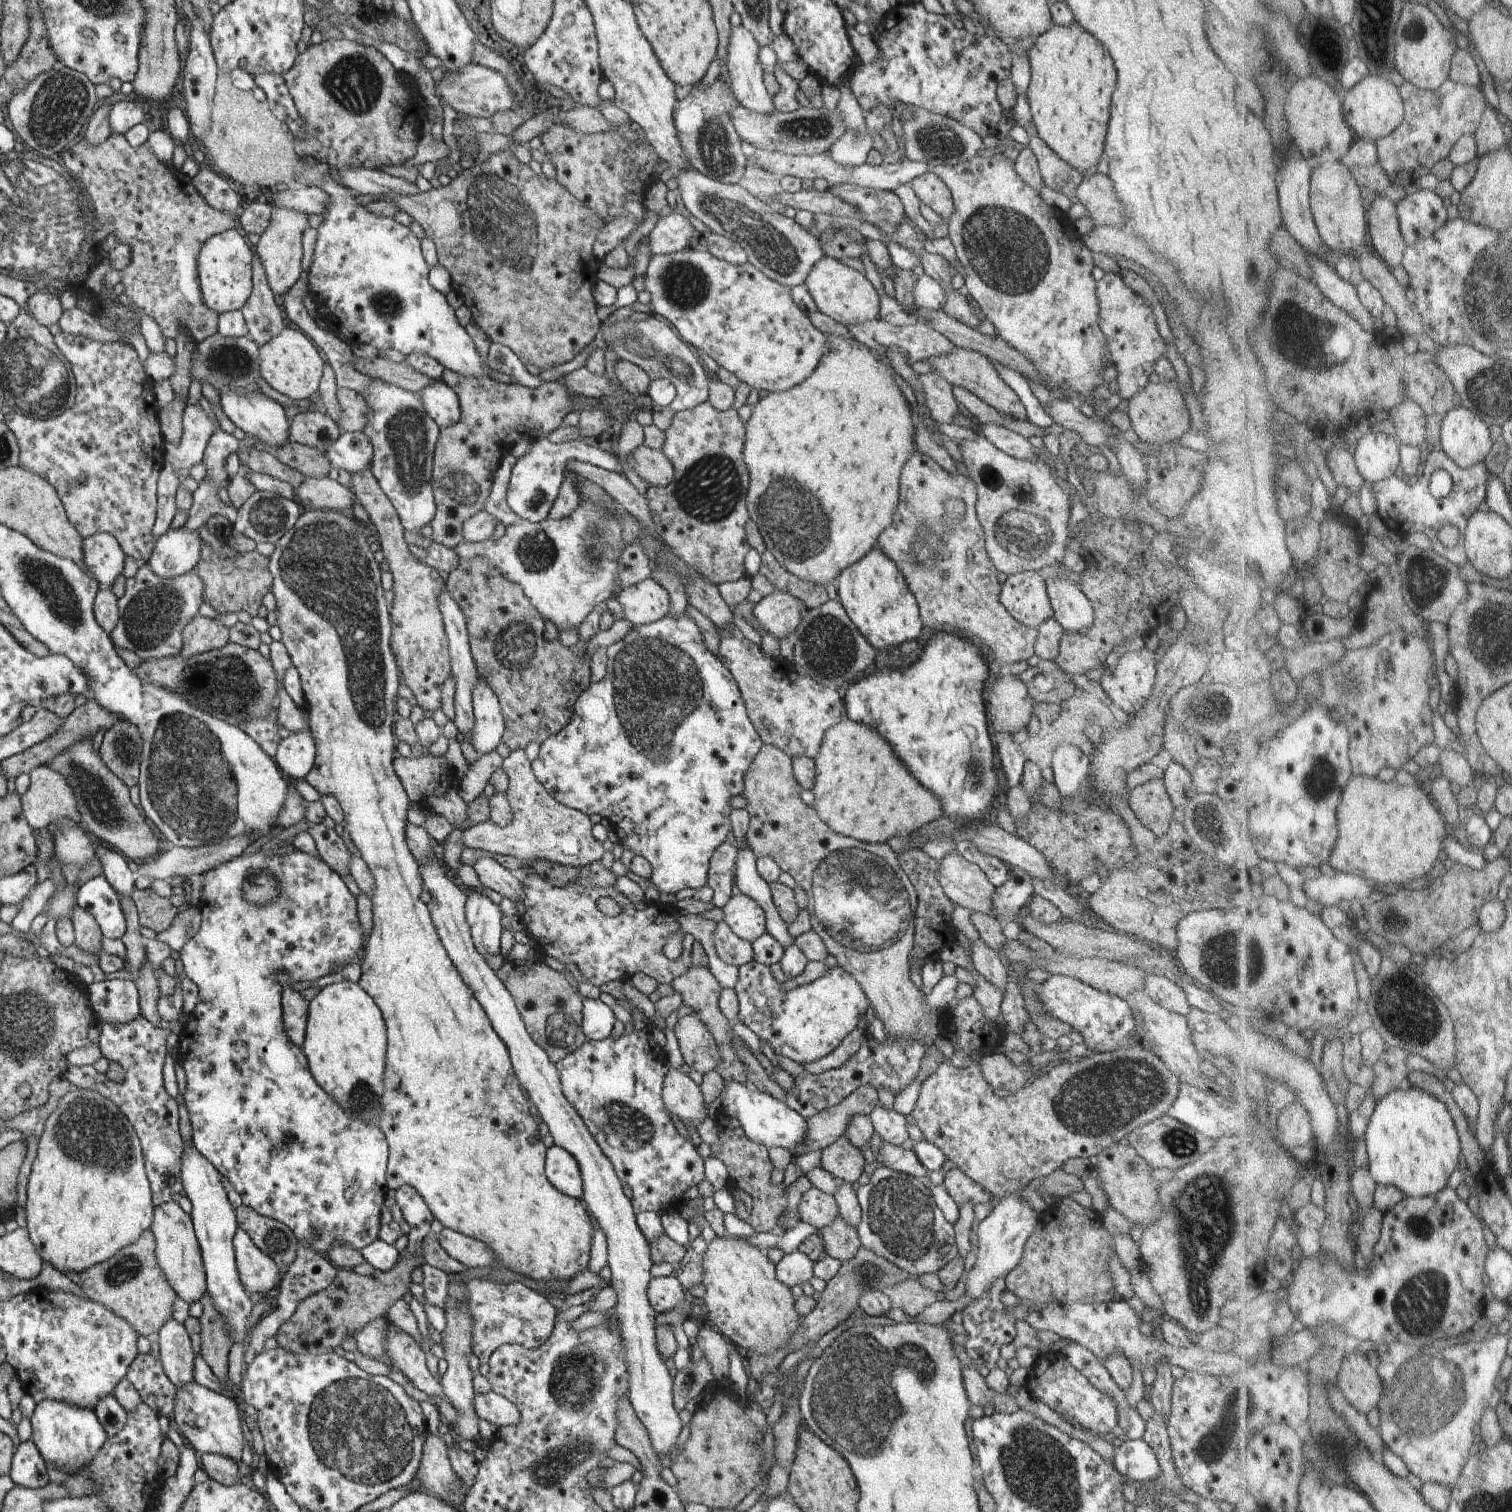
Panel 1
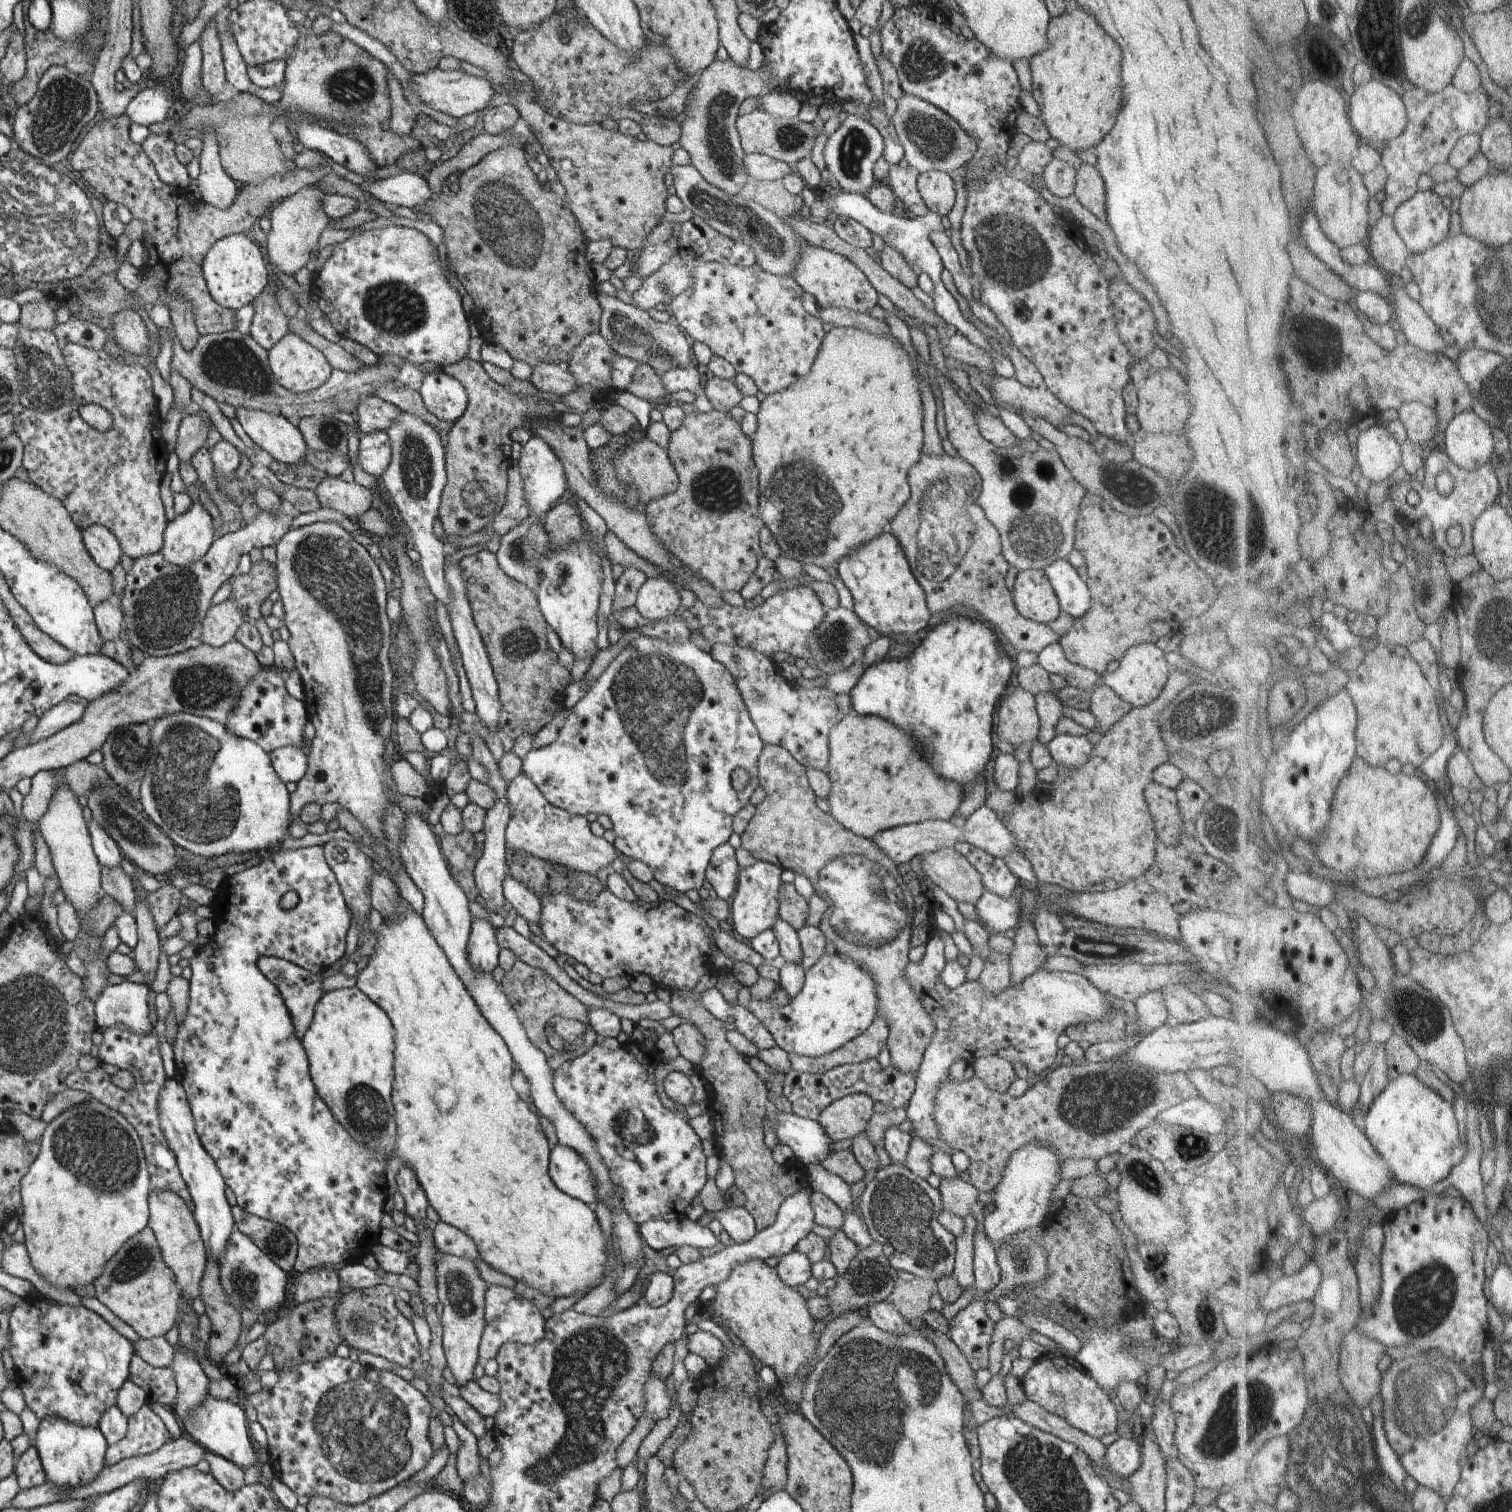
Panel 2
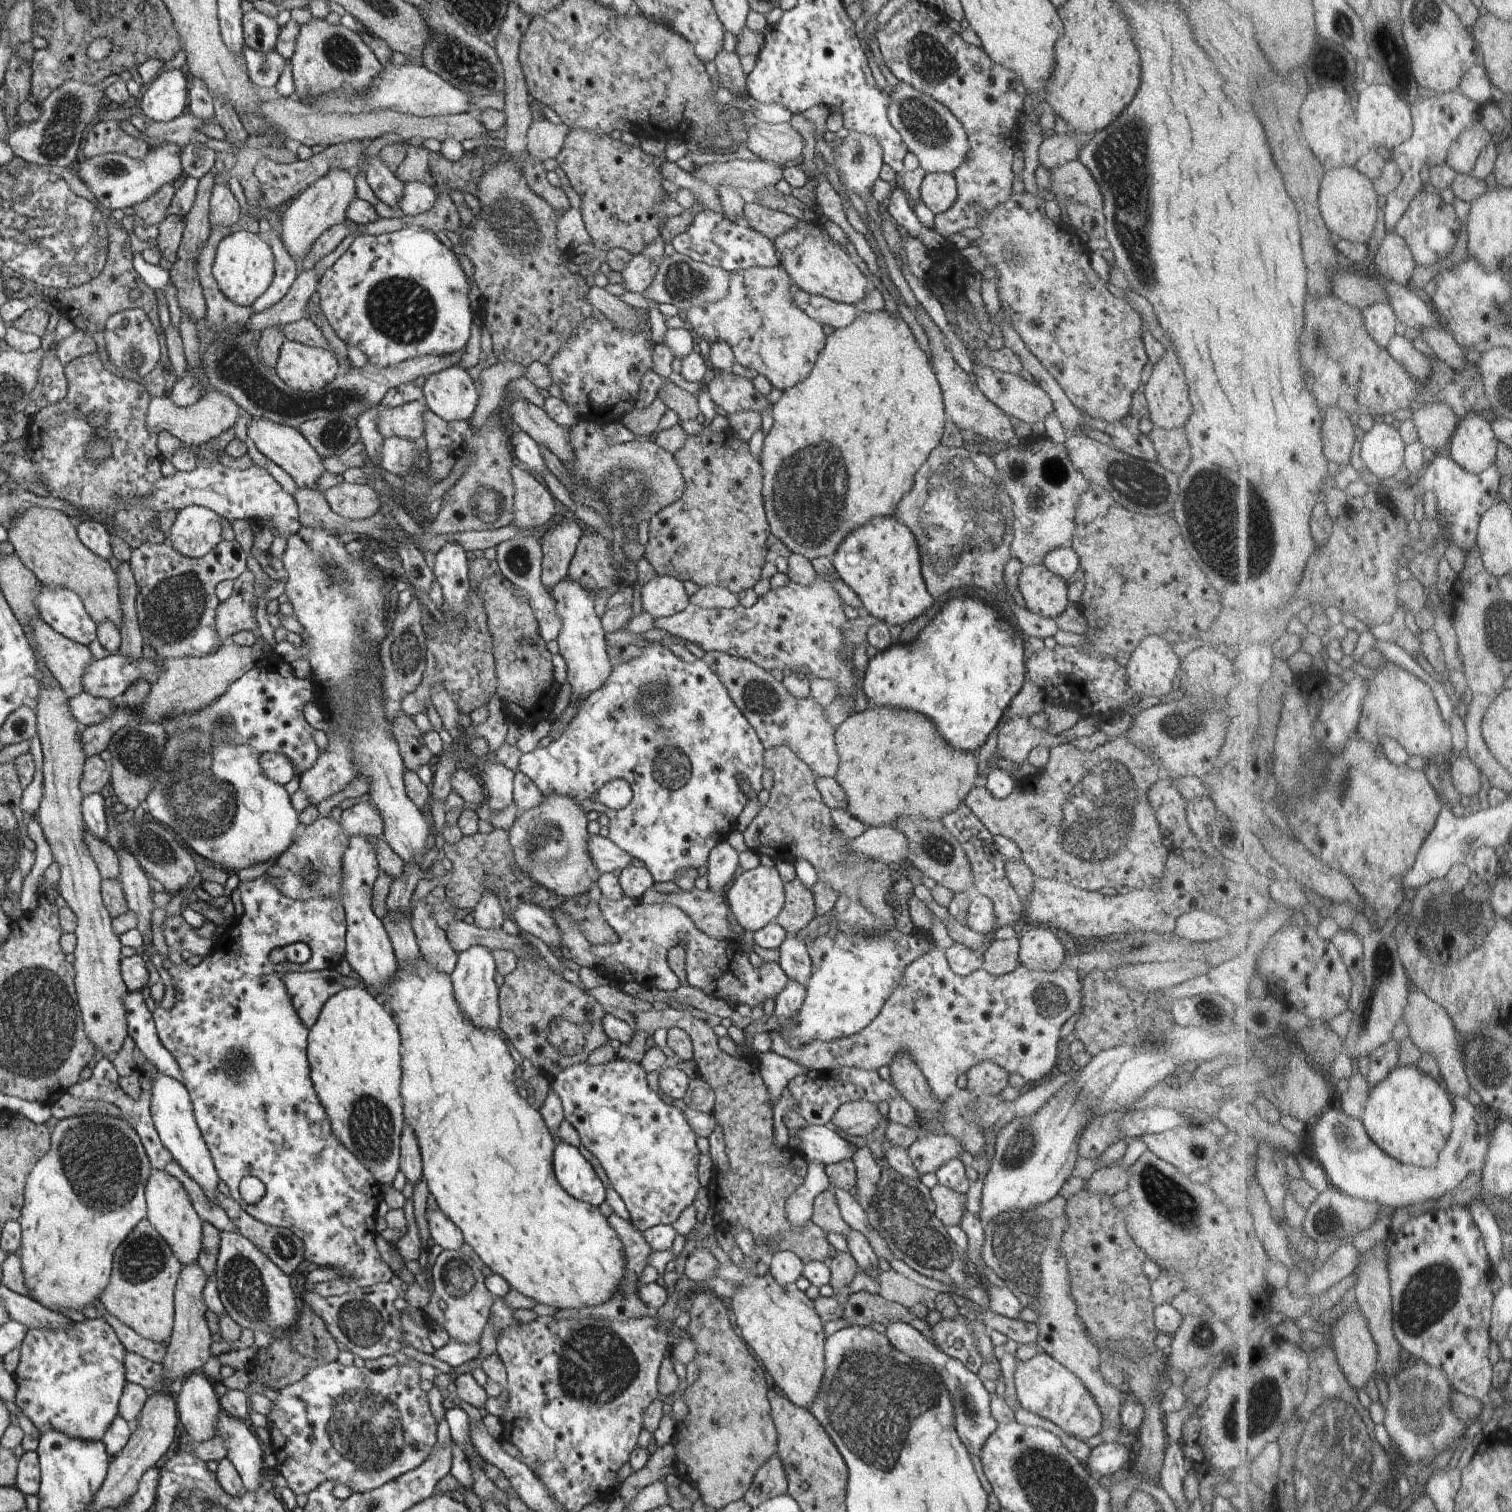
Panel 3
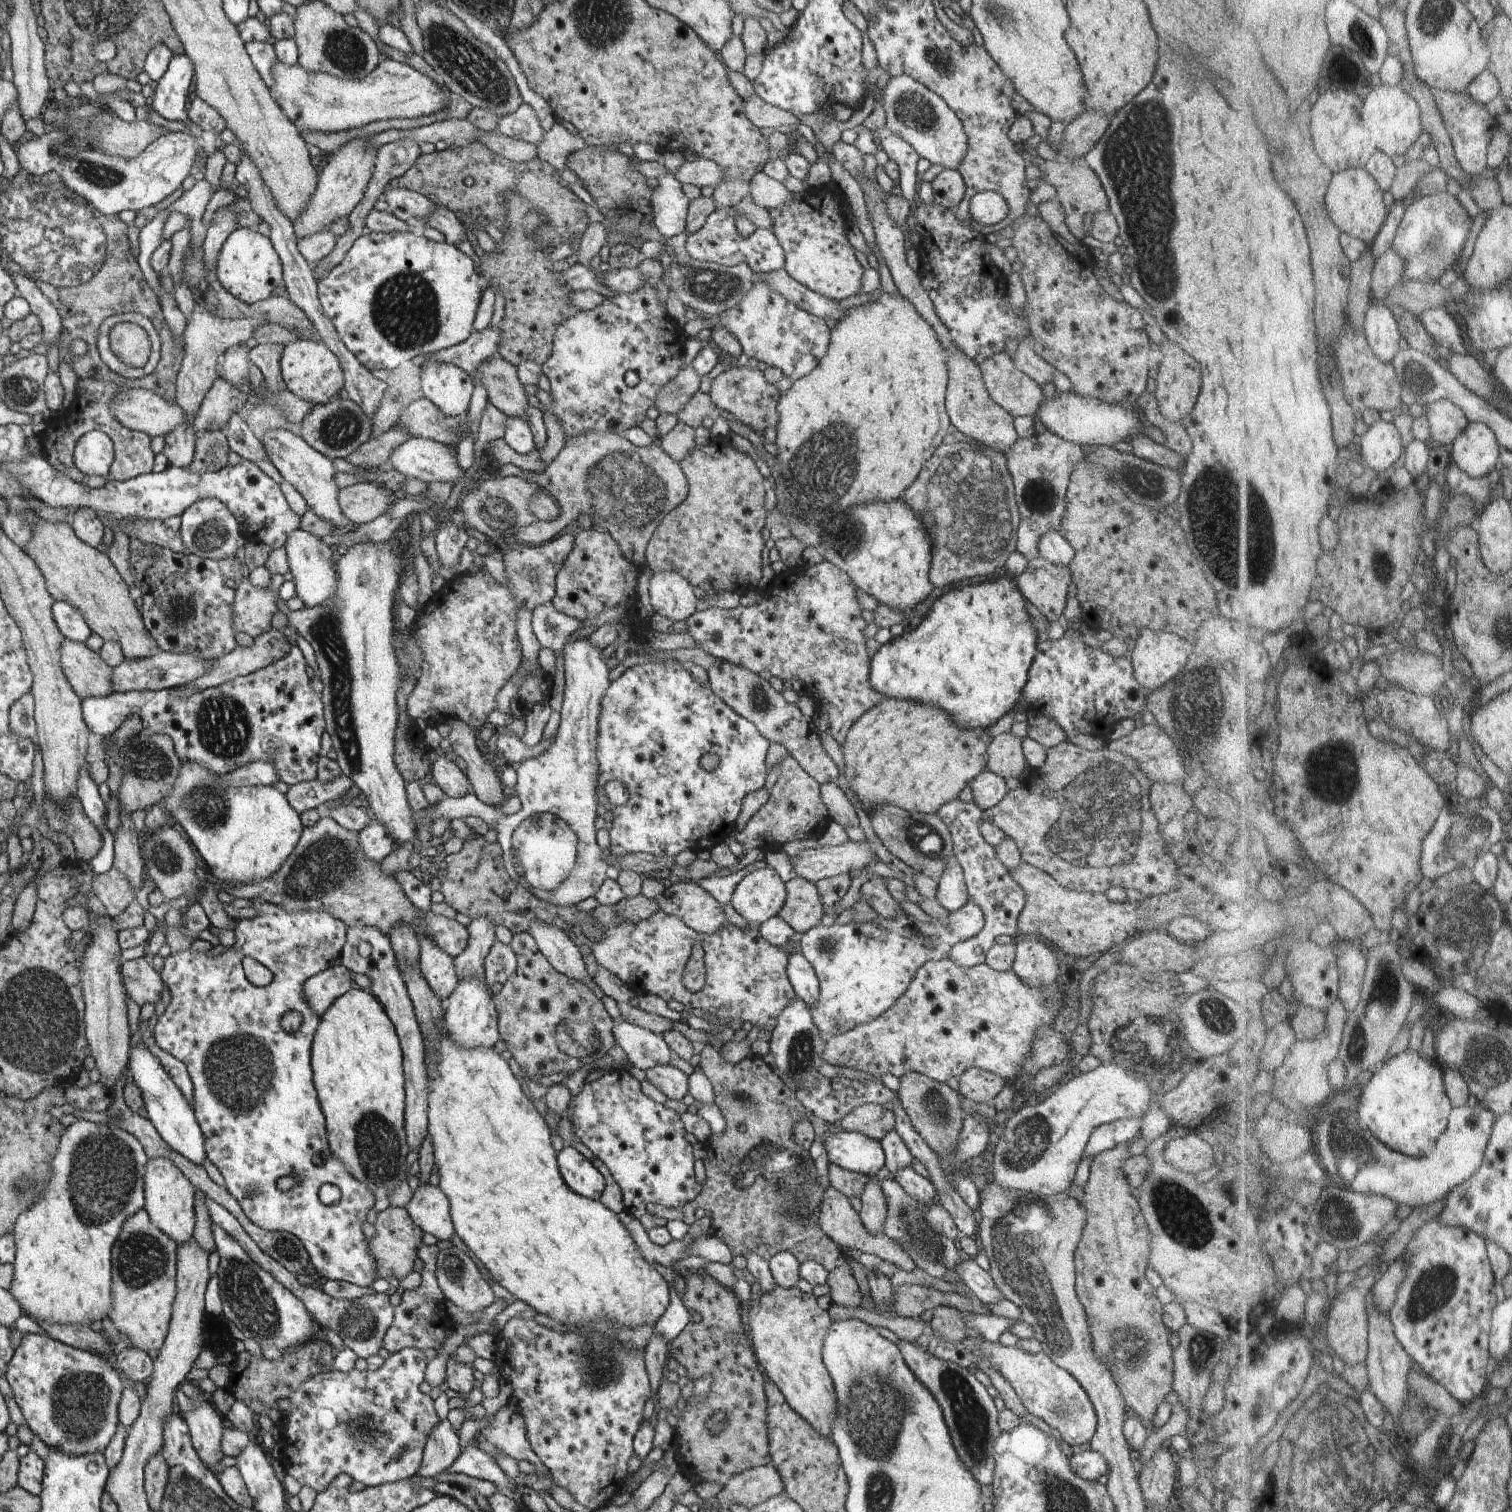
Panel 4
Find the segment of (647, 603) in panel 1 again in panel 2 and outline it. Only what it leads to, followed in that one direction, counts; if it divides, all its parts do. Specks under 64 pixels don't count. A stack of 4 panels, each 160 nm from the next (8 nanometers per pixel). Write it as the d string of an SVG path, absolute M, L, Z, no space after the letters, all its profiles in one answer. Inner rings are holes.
M664 577L647 578L637 592L636 610L644 618L660 620L676 615L681 608L678 589Z

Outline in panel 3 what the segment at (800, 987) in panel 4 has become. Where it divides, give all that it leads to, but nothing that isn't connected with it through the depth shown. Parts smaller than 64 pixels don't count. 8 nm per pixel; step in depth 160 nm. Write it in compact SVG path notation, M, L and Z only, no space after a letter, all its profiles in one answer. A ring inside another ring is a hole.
M787 934L786 941L780 946L778 964L789 980L808 984L811 961L804 941L798 941L796 935Z

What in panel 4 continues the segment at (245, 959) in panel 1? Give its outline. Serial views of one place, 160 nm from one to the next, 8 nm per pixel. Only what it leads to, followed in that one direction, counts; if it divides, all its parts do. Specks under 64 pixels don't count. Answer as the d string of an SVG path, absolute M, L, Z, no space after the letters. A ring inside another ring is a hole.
M256 898L252 900L254 902L252 907L260 913L253 919L242 919L237 922L234 928L236 944L230 947L226 953L212 955L209 952L197 952L190 948L180 952L172 952L164 959L164 967L162 968L162 972L159 973L161 974L163 983L170 989L171 998L164 1014L162 1014L160 1018L157 1018L153 1037L155 1038L156 1044L162 1050L174 1055L180 1062L186 1065L187 1071L193 1082L193 1101L195 1102L193 1106L196 1118L199 1121L199 1125L202 1127L203 1135L206 1139L208 1160L221 1172L226 1184L226 1190L240 1202L244 1214L247 1214L247 1217L251 1219L256 1226L262 1227L264 1230L286 1231L296 1235L302 1240L303 1245L307 1249L307 1253L310 1255L312 1264L314 1264L318 1272L318 1277L324 1276L324 1278L348 1281L349 1283L361 1287L368 1287L377 1279L375 1276L376 1265L374 1258L372 1258L372 1255L369 1253L368 1240L366 1240L366 1236L364 1236L364 1232L362 1232L362 1222L366 1220L368 1210L374 1206L375 1194L364 1183L354 1178L351 1172L347 1170L346 1166L331 1153L331 1148L327 1141L326 1115L323 1113L322 1103L318 1102L318 1096L316 1096L316 1089L313 1083L313 1070L311 1069L311 1050L321 1016L316 1011L312 1010L312 1007L307 1003L306 995L303 994L303 986L306 985L310 977L313 977L320 971L326 970L328 967L341 964L340 950L342 950L344 944L347 944L348 926L342 919L336 918L330 913L304 911L292 914L285 911L282 907L269 903L264 899ZM245 956L254 957L258 962L268 967L268 970L273 974L273 979L270 984L257 987L249 980L246 980L244 970L242 970L242 958ZM289 1010L298 1010L303 1018L300 1029L294 1032L285 1032L280 1026L282 1016ZM314 1156L323 1156L322 1164L314 1164L314 1162L312 1162ZM282 1176L292 1176L295 1179L301 1178L302 1183L299 1186L294 1186L293 1189L282 1192L276 1187L276 1180L282 1178ZM327 1182L328 1184L338 1186L341 1190L340 1201L334 1206L324 1205L320 1201L320 1198L318 1198L320 1186Z

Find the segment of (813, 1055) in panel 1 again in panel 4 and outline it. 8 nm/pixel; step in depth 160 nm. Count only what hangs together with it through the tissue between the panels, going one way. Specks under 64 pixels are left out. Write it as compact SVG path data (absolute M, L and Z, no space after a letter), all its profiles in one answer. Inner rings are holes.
M968 902L961 908L952 911L949 923L936 922L936 942L928 934L920 932L916 926L918 919L908 913L888 919L878 915L875 921L850 922L846 925L834 923L832 926L818 925L803 933L798 943L801 953L814 967L819 980L819 998L815 1006L810 1009L813 1023L823 1037L841 1035L855 1026L870 1022L877 1016L884 1014L907 991L908 985L915 977L917 970L930 960L939 961L940 958L949 958L950 948L955 944L976 936L984 926L983 910L973 902Z

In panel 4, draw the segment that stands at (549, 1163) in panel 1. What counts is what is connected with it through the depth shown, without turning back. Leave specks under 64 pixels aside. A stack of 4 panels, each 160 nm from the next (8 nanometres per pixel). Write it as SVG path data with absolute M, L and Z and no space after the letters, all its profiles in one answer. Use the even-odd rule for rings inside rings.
M567 1144L557 1153L557 1163L570 1190L583 1197L600 1200L606 1181L582 1153Z

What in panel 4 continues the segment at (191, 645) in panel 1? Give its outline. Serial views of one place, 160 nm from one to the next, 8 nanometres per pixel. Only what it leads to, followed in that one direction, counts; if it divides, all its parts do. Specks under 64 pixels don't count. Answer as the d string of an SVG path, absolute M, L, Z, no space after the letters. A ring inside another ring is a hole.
M282 575L275 576L275 585L269 587L257 587L252 585L248 578L239 582L236 588L236 602L235 602L235 621L236 630L241 633L249 634L253 639L262 636L264 633L270 632L272 616L279 610L276 601L279 600L280 586L284 584L284 577Z

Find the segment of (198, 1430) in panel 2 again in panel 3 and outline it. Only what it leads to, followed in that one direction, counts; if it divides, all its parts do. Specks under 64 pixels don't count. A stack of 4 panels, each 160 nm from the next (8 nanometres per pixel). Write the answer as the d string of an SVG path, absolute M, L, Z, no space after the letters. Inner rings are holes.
M223 1409L216 1420L216 1437L224 1440L227 1459L242 1476L244 1487L247 1491L259 1490L266 1478L262 1478L265 1461L258 1438L248 1430L244 1419L236 1418Z

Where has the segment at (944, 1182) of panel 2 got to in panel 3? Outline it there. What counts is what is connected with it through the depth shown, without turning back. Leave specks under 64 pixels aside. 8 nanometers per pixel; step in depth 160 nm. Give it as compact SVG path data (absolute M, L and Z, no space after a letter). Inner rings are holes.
M942 1184L934 1186L930 1195L933 1205L936 1206L933 1214L936 1214L937 1220L941 1222L941 1225L944 1227L959 1226L962 1216L967 1210L966 1195L958 1194L956 1190L947 1188Z

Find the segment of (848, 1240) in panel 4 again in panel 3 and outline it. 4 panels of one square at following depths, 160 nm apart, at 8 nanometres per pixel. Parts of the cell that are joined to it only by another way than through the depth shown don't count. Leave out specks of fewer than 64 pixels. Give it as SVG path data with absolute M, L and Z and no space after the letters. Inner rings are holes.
M829 1188L824 1190L813 1203L813 1216L811 1223L816 1224L821 1230L826 1233L834 1232L848 1236L851 1227L844 1222L836 1202L836 1194Z

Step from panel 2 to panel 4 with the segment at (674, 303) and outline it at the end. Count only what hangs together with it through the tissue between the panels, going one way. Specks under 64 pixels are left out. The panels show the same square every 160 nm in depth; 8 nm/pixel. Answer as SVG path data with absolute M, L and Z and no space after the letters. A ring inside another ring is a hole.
M752 283L741 302L720 315L721 322L714 327L724 327L739 338L743 352L749 358L780 369L794 381L818 366L829 345L831 329L826 321L788 302L781 294L770 290L767 283Z

